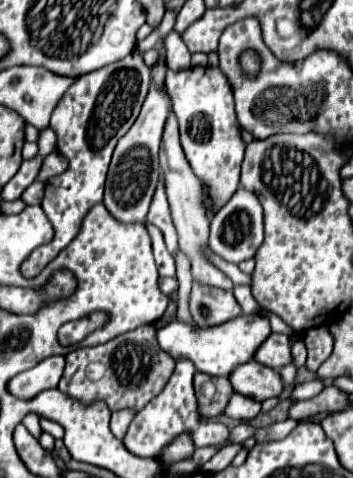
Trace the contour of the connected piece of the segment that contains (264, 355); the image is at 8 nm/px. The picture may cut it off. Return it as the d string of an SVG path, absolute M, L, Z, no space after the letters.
M272 333L264 343L262 347L256 349L254 353L254 359L266 367L272 367L272 369L280 369L282 365L288 365L290 363L290 341L288 341L288 335L280 335L280 333Z

